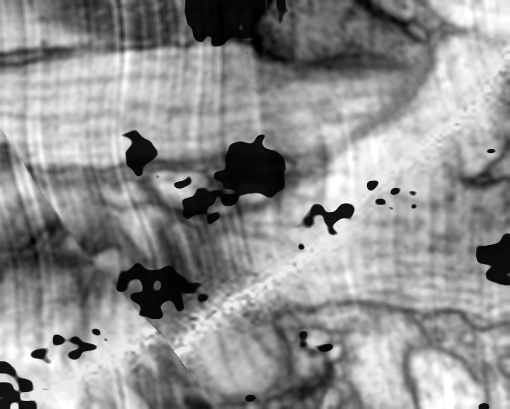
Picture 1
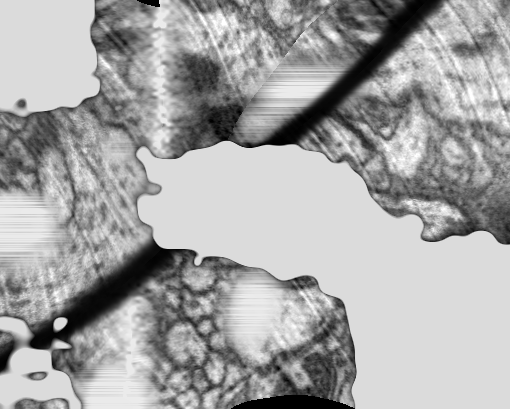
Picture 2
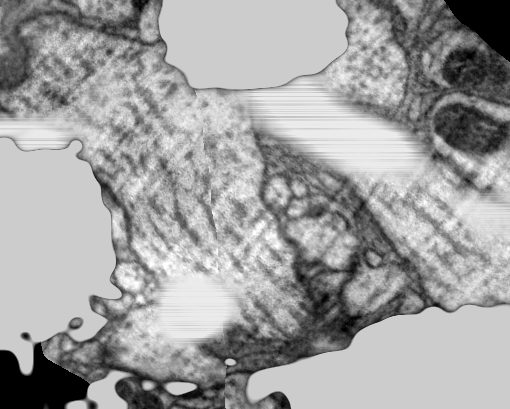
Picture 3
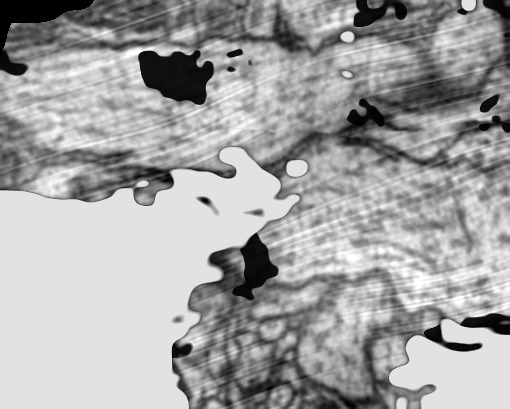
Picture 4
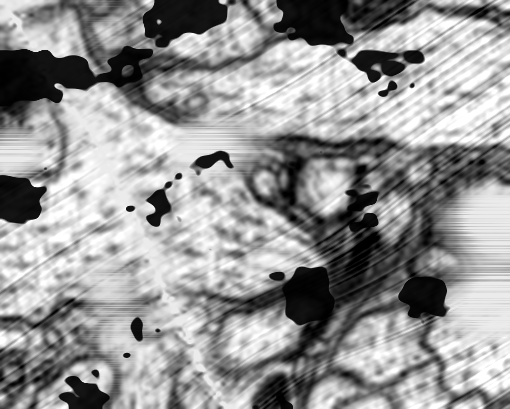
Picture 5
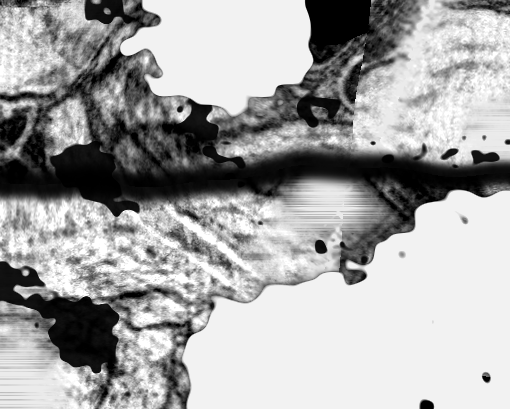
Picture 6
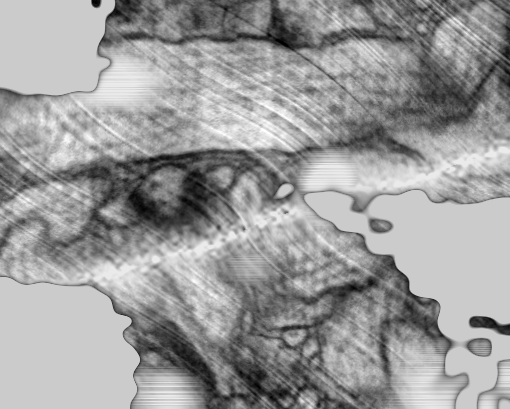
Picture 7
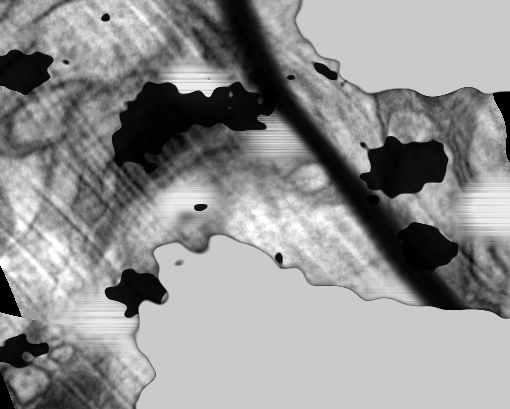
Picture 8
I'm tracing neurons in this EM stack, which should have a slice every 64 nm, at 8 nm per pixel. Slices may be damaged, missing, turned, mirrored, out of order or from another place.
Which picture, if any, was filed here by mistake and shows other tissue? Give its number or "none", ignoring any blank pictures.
none

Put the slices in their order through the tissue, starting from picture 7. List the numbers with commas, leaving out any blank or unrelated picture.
7, 4, 8, 1, 5, 6, 3, 2

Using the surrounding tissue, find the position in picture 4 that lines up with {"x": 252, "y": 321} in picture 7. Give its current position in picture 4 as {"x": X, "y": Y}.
{"x": 229, "y": 316}

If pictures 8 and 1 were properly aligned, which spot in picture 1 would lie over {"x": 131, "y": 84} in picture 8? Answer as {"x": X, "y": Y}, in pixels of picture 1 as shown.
{"x": 94, "y": 295}

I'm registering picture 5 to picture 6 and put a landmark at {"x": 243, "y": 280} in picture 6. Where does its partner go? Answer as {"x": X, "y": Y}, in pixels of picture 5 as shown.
{"x": 236, "y": 277}

